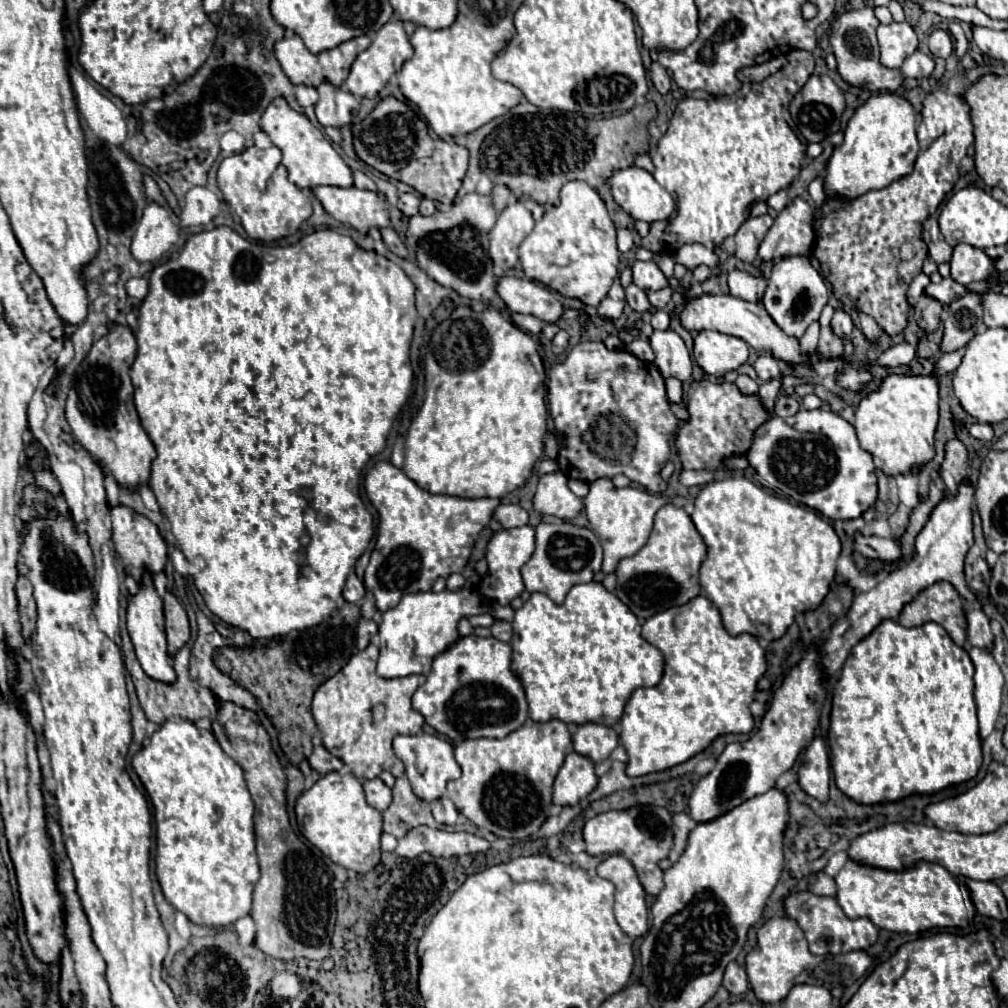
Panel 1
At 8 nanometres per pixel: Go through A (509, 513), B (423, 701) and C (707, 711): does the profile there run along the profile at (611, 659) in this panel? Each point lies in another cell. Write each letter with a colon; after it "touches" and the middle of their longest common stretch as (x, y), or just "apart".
A: apart
B: touches (519, 679)
C: touches (661, 676)

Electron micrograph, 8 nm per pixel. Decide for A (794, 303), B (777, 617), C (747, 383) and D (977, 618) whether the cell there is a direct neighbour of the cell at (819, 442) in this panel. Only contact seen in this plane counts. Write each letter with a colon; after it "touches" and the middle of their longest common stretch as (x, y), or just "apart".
A: apart
B: touches (795, 502)
C: apart
D: apart

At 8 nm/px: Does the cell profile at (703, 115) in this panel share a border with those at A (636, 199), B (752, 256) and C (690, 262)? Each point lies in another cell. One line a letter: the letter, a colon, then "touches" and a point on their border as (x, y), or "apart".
A: touches (667, 191)
B: touches (740, 225)
C: touches (693, 242)

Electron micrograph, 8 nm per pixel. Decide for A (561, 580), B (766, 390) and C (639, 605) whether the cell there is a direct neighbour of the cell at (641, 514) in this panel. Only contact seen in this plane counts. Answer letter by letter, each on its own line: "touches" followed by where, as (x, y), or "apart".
A: touches (600, 544)
B: apart
C: touches (647, 538)

